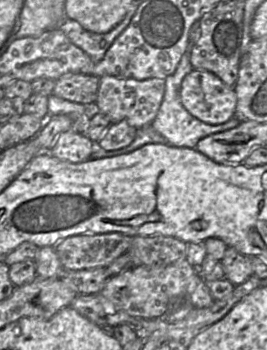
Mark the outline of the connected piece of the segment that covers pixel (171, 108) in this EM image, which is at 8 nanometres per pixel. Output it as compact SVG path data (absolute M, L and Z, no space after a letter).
M190 48L186 51L175 70L175 72L165 78L165 93L158 110L158 113L150 124L150 127L163 136L167 143L172 146L183 148L195 148L200 139L214 133L224 132L237 127L241 121L233 117L223 124L211 125L195 118L182 105L180 100L180 86L184 77L192 71L193 67L190 62Z

